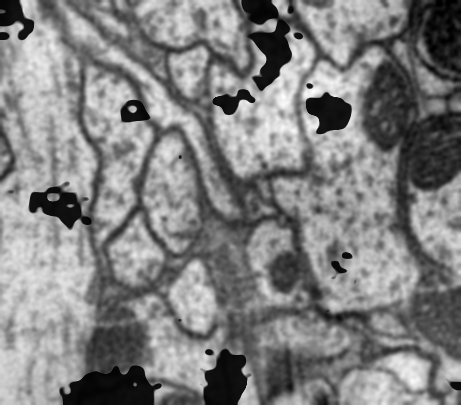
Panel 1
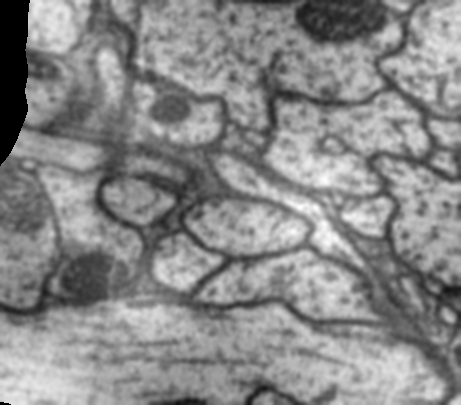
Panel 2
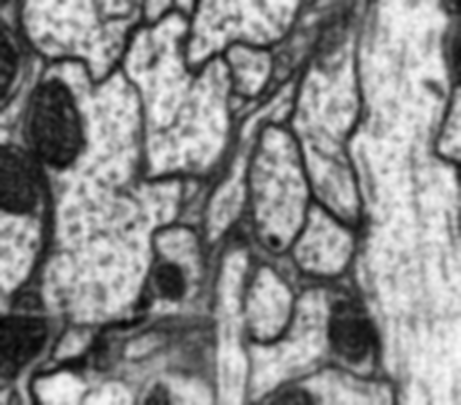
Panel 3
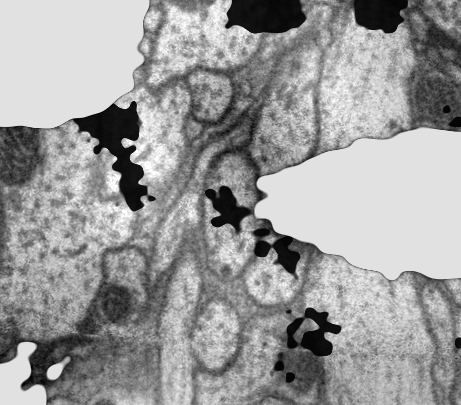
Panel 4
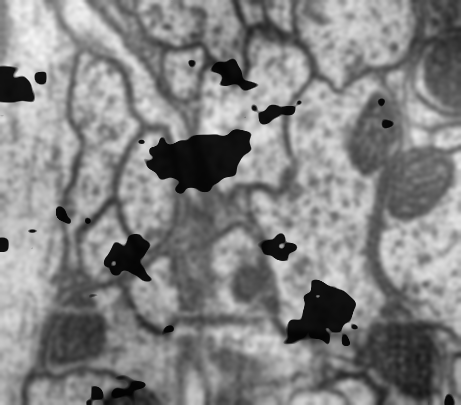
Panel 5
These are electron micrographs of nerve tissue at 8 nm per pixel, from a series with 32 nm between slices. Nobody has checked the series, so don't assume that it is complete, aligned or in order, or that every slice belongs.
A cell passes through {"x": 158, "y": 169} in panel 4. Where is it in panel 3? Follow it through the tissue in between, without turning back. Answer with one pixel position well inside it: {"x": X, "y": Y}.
{"x": 187, "y": 126}

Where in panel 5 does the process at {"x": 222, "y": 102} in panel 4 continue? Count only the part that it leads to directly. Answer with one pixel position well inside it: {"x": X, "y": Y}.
{"x": 181, "y": 68}

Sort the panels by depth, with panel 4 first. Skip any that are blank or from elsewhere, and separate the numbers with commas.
4, 3, 2, 1, 5

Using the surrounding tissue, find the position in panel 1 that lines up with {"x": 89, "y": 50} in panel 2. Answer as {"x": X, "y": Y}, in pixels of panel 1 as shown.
{"x": 342, "y": 355}

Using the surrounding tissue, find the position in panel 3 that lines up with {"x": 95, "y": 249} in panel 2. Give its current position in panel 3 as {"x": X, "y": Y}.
{"x": 322, "y": 336}

